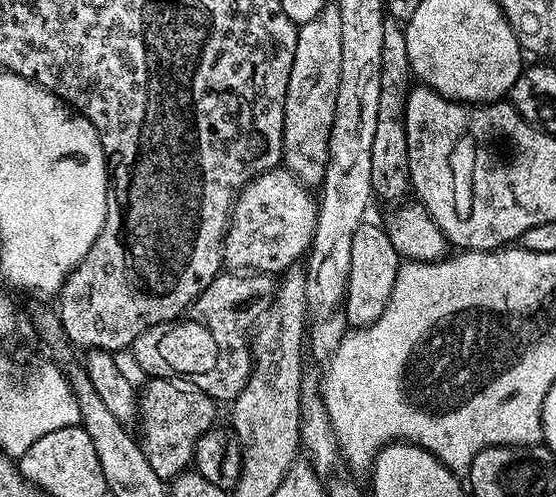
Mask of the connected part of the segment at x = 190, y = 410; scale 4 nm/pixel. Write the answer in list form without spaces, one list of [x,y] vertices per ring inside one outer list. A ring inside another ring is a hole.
[[[150,377],[145,390],[139,394],[139,441],[147,464],[155,468],[155,476],[172,480],[186,473],[193,466],[193,453],[197,441],[209,430],[214,429],[218,403],[199,388],[182,384],[177,380]]]

